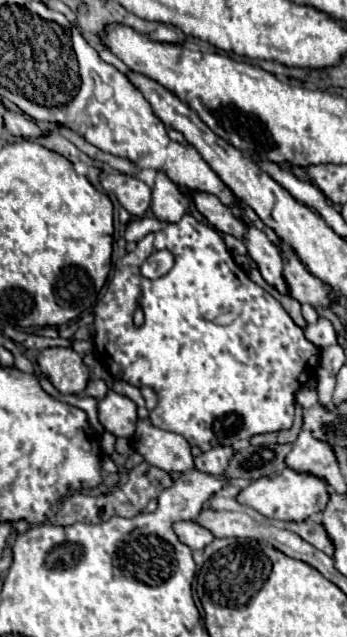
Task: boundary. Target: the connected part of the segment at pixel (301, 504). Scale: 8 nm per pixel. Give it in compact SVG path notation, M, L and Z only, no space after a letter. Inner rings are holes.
M279 468L273 476L261 478L251 482L245 490L237 494L237 502L243 506L249 506L257 510L265 518L281 520L281 522L303 522L311 514L317 514L325 508L329 500L327 484L321 484L315 476L301 476L299 472L293 472L291 468Z

